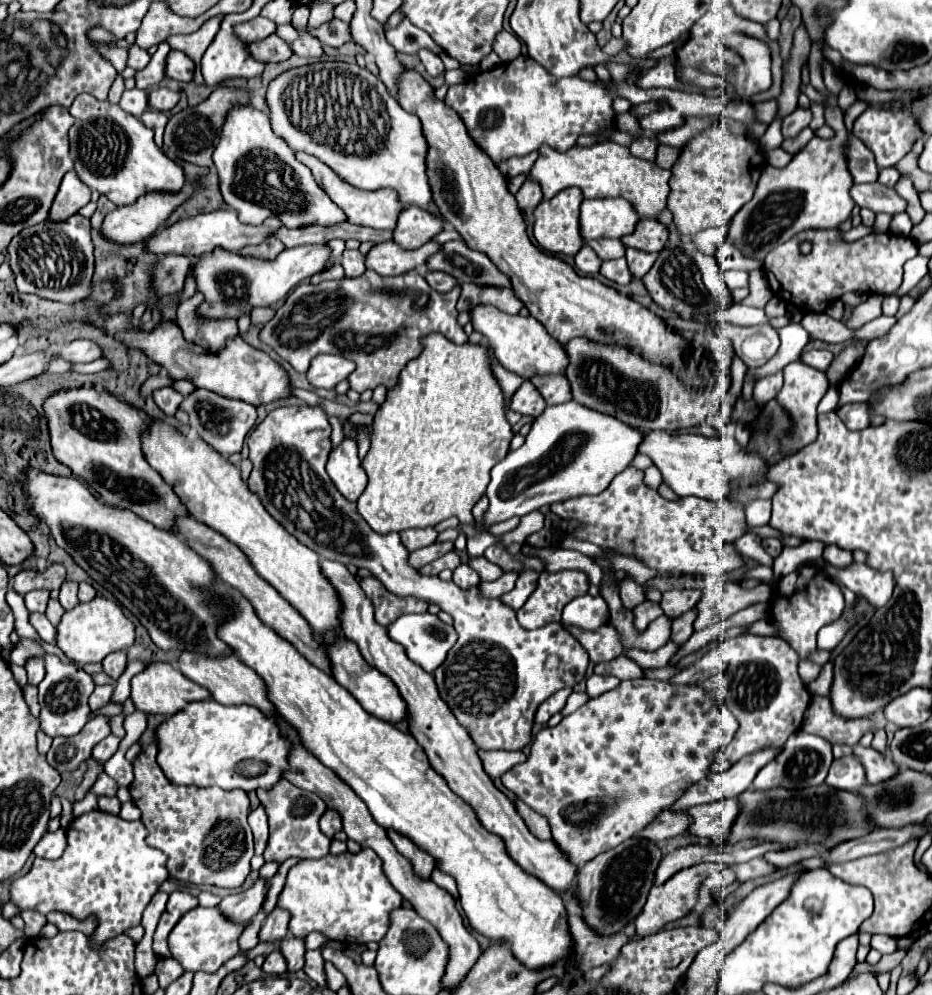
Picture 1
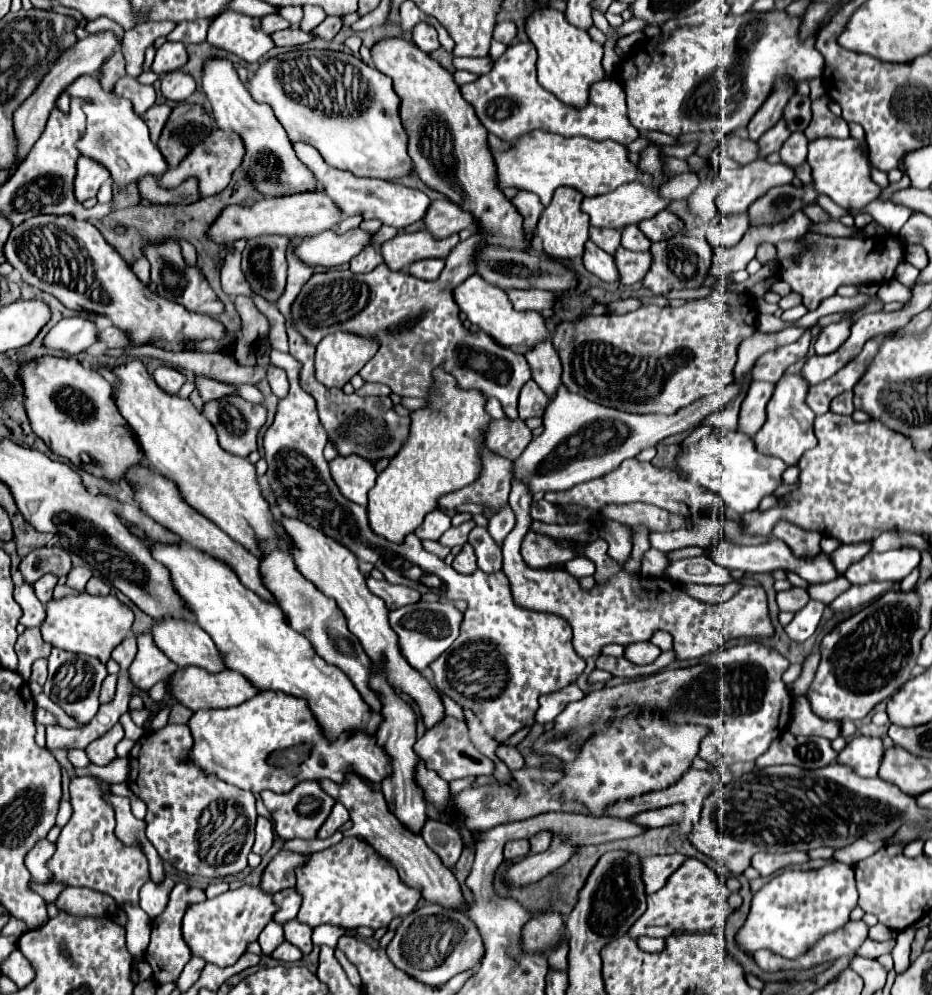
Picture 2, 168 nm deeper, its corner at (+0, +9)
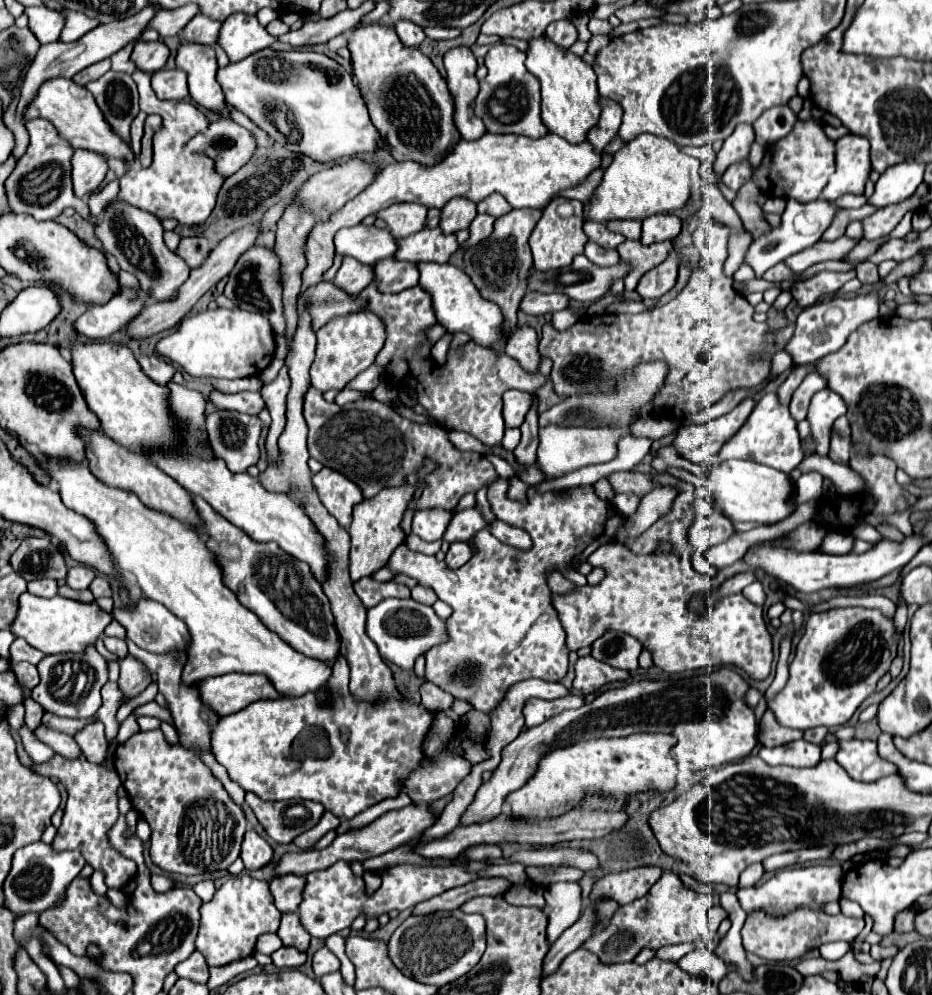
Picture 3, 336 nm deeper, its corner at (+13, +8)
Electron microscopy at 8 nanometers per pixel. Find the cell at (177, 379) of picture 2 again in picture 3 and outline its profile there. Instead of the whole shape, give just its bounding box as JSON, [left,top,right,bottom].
[138,354,176,386]

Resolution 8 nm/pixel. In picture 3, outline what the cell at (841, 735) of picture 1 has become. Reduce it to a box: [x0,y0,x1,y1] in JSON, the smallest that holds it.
[758,710,804,746]

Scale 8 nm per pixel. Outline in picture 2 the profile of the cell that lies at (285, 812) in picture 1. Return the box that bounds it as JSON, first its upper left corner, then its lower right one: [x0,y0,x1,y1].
[261,781,335,839]

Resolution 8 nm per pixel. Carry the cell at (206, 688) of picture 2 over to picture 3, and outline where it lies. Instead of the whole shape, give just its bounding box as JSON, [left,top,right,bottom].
[194,674,280,716]

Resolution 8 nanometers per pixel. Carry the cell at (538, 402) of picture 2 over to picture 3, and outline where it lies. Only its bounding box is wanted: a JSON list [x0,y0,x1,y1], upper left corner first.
[504,390,534,428]

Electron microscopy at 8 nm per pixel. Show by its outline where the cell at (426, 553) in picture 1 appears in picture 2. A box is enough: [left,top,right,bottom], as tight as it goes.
[439,521,475,547]

